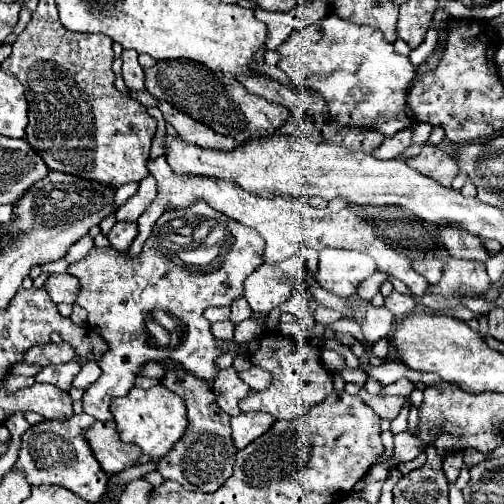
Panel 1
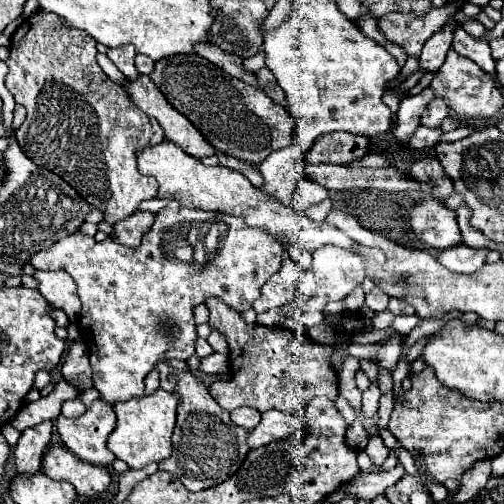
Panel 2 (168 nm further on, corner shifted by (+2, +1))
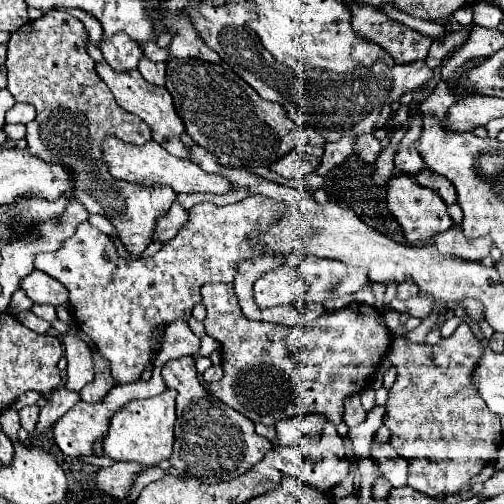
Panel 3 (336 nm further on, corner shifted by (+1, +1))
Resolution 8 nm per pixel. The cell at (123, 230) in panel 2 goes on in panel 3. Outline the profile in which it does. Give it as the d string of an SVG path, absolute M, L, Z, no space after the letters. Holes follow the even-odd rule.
M179 203L171 205L171 209L163 217L159 217L155 225L155 241L169 241L179 233L179 229L187 225L187 221L189 221L189 211Z

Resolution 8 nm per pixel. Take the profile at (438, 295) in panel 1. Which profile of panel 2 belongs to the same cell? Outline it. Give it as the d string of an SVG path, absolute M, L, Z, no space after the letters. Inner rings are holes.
M458 245L458 247L442 251L438 255L438 261L450 271L474 273L482 269L482 265L486 263L486 253L488 253L486 249L472 249L468 245Z

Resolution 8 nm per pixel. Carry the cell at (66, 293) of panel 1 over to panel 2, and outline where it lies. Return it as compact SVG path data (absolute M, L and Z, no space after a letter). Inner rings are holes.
M36 271L34 277L38 279L40 283L38 291L46 297L46 301L56 309L66 311L70 321L76 323L78 313L80 313L80 301L78 301L74 279L62 271L54 271L54 273Z

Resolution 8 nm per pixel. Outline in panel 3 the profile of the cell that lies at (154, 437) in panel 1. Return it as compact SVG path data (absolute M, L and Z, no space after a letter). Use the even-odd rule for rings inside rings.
M165 389L161 395L147 399L133 399L123 405L109 425L103 441L103 451L113 461L137 461L143 465L157 465L171 457L173 451L173 425L175 425L175 389Z

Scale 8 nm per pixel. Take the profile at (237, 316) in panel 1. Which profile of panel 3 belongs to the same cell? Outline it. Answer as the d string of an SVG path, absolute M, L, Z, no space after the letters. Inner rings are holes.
M205 335L201 339L201 347L195 357L181 357L167 361L163 365L163 381L167 387L177 389L177 423L175 423L175 445L171 455L171 465L179 471L185 471L189 477L201 481L201 483L217 483L217 481L229 481L233 477L243 475L249 471L269 449L271 443L255 433L255 425L243 417L241 413L235 413L235 409L227 407L219 399L211 397L205 387L199 383L197 371L195 371L195 359L211 355L219 343Z

